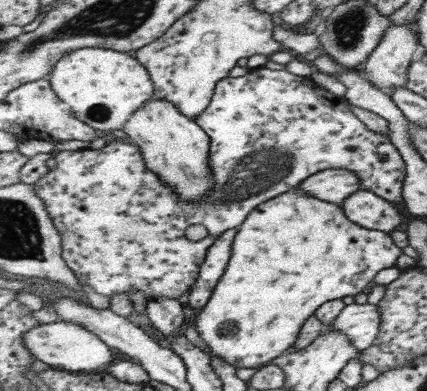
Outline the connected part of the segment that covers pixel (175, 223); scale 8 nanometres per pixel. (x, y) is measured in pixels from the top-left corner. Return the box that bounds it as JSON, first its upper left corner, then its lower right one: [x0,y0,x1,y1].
[30,67,407,299]

